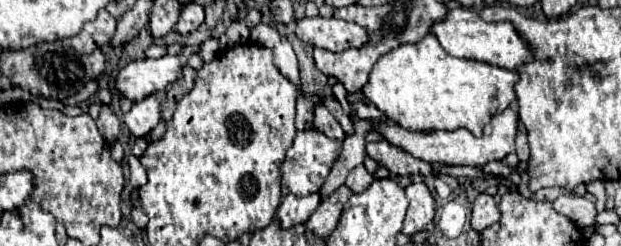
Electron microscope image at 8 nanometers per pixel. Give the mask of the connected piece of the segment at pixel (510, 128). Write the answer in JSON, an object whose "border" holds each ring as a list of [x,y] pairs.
{"border":[[[354,103],[356,115],[360,119],[370,119],[374,123],[380,123],[376,127],[376,131],[382,131],[386,141],[402,147],[404,151],[412,153],[416,159],[422,159],[426,163],[444,163],[444,165],[472,165],[472,167],[482,167],[488,161],[494,159],[504,159],[508,153],[514,153],[514,139],[518,133],[518,113],[508,107],[502,113],[492,115],[490,123],[484,127],[484,135],[482,137],[474,137],[472,133],[468,133],[468,129],[458,129],[458,131],[432,131],[432,133],[418,133],[418,131],[408,131],[402,129],[398,123],[394,123],[392,119],[384,117],[384,113],[380,113],[374,105],[366,105],[366,103]]]}

